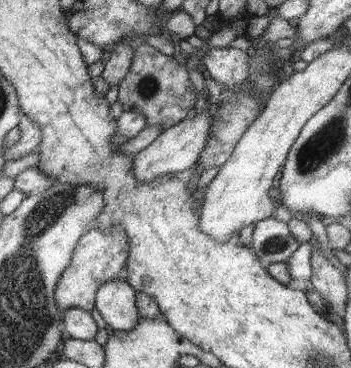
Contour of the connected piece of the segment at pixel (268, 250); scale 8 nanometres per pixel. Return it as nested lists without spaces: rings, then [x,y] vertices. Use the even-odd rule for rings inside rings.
[[[274,217],[260,220],[254,225],[249,247],[265,267],[286,262],[302,244],[290,231],[288,223]]]

